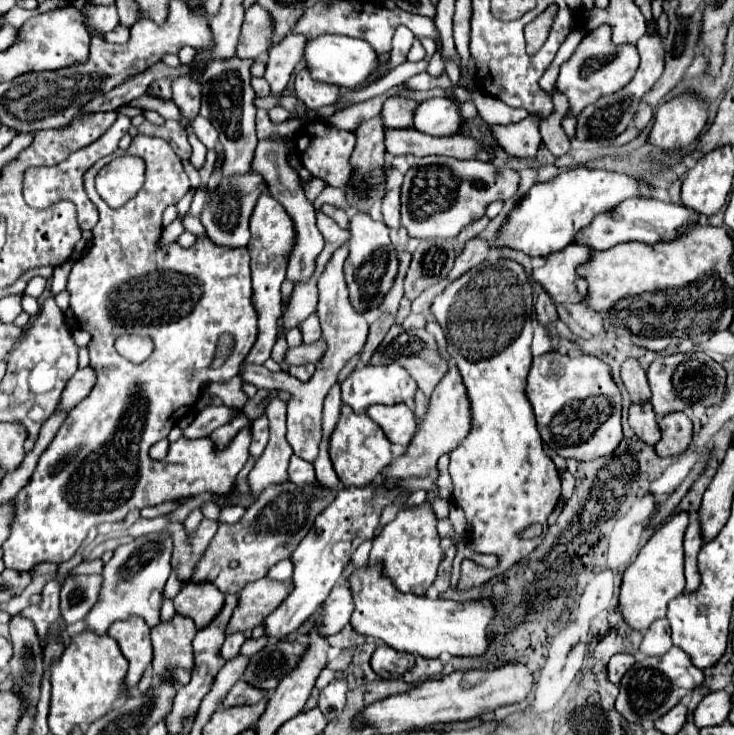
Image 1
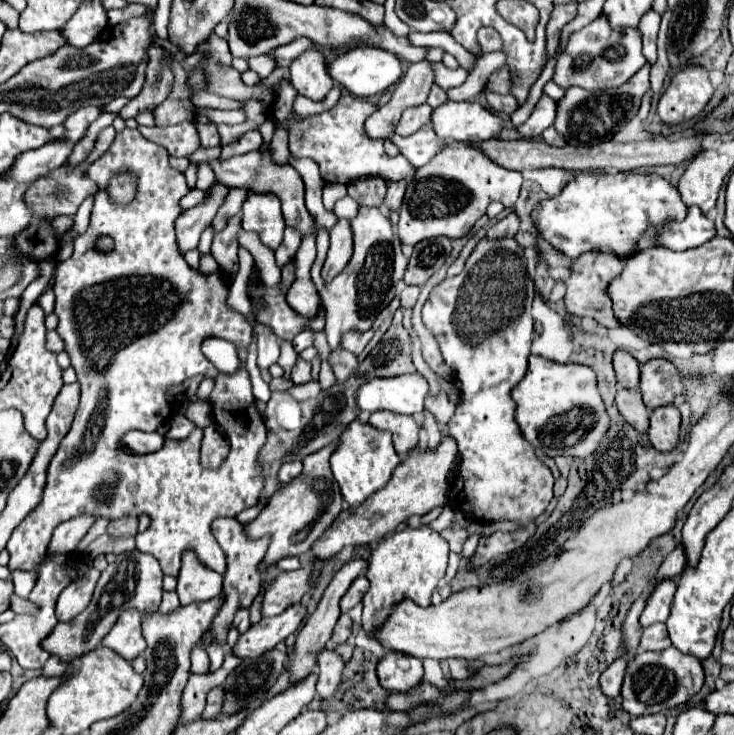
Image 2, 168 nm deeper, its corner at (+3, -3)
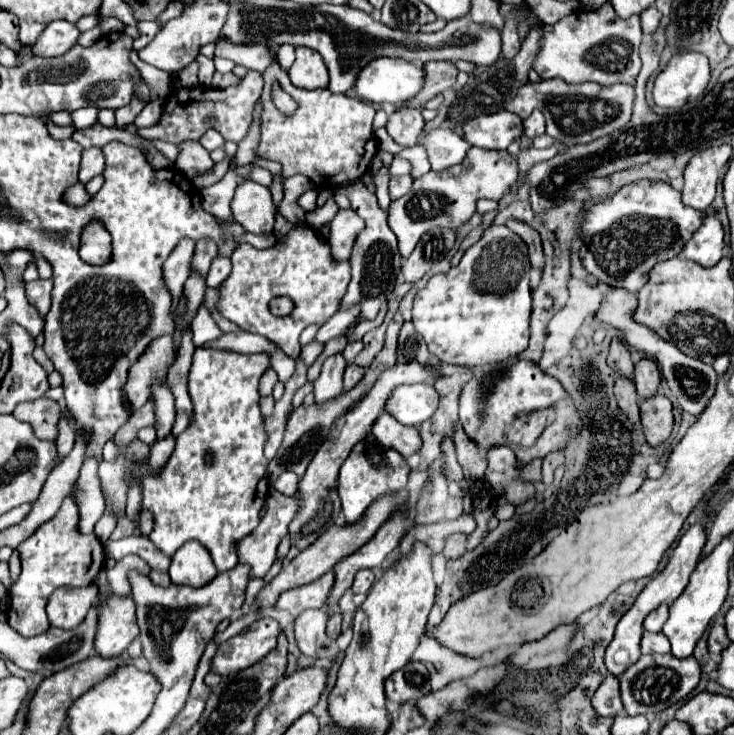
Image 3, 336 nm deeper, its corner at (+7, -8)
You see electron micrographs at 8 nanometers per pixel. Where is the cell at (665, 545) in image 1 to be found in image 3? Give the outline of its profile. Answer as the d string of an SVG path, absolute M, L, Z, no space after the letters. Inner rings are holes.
M661 604L657 610L653 610L645 622L643 622L643 628L649 630L649 632L661 632L663 624L667 622L667 616L669 616L669 606L667 604Z

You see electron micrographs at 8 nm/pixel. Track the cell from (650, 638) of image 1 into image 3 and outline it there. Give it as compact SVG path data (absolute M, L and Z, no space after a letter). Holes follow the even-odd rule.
M643 632L641 654L667 654L669 650L669 640L661 632Z

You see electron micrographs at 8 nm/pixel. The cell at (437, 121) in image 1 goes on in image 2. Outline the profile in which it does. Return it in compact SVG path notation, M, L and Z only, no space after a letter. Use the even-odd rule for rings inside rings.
M447 101L433 111L433 129L445 141L481 143L501 133L503 119L479 103Z

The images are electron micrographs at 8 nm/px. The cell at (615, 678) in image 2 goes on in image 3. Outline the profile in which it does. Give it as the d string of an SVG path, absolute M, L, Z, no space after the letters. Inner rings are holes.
M607 674L603 684L597 688L593 696L593 708L601 716L617 716L623 710L619 698L619 680L613 674Z

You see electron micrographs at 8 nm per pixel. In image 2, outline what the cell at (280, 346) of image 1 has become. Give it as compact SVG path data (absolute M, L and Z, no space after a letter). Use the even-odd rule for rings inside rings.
M283 341L283 345L281 345L281 357L279 357L279 361L277 361L277 363L285 369L285 377L289 377L289 371L291 371L291 367L293 367L295 359L297 359L295 349L291 347L291 343Z

